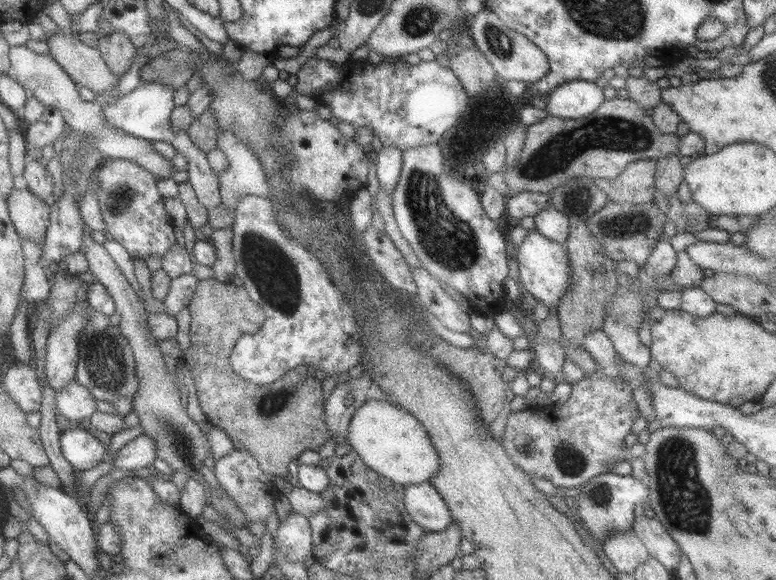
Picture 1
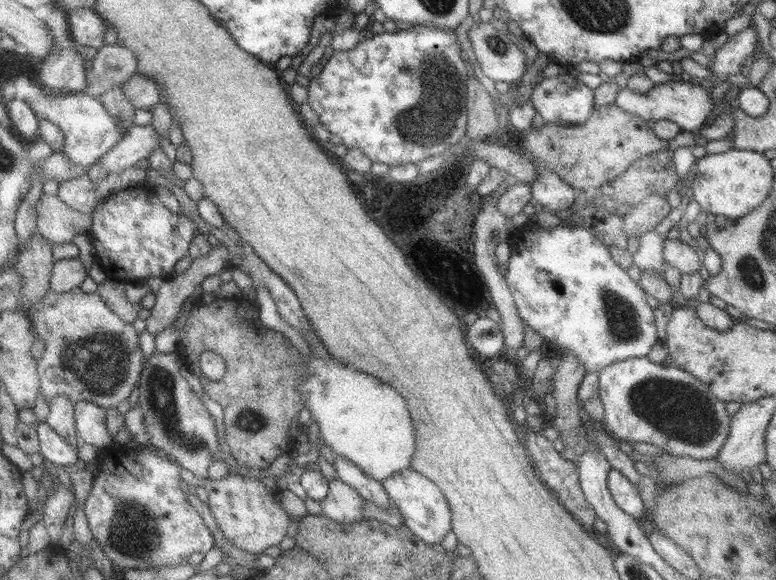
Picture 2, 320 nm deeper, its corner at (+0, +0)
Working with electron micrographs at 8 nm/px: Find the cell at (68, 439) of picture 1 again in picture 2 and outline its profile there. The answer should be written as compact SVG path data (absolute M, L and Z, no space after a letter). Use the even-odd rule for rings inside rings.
M38 423L35 426L39 440L39 455L53 465L67 466L77 462L77 448L65 443L50 426Z

